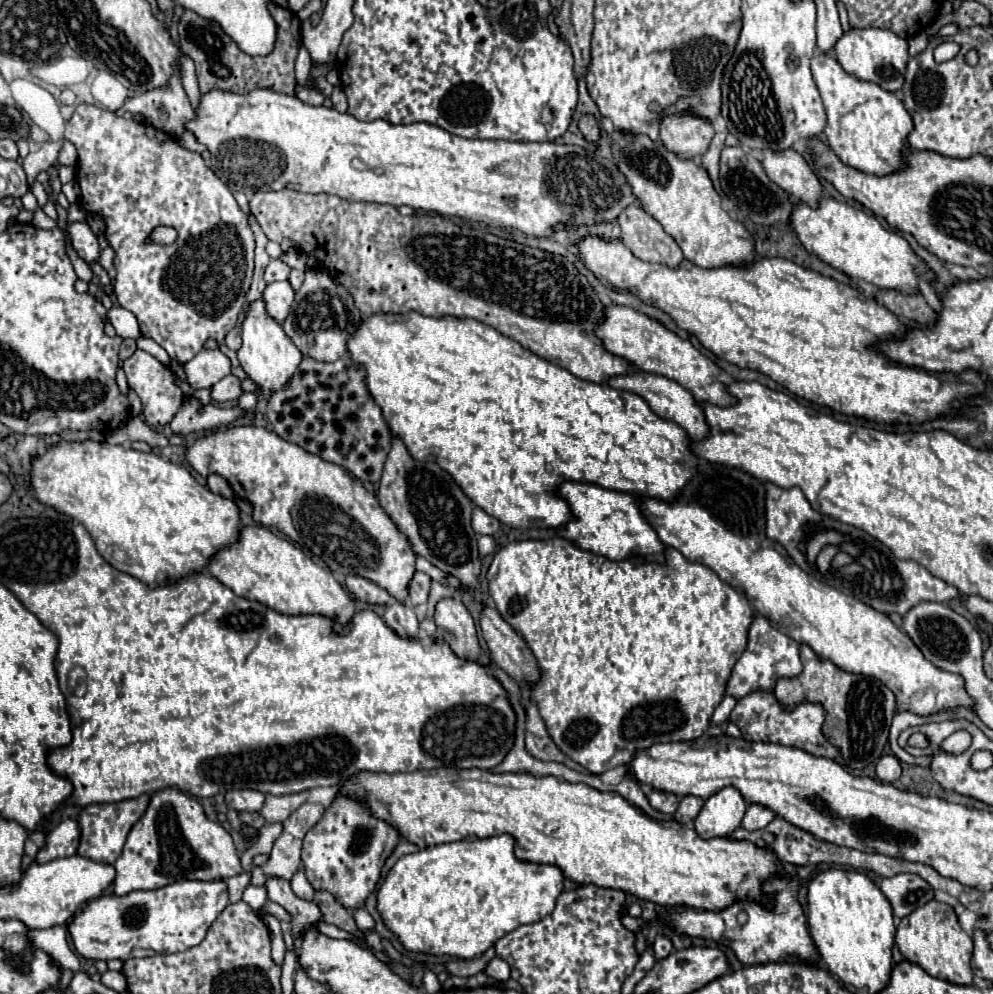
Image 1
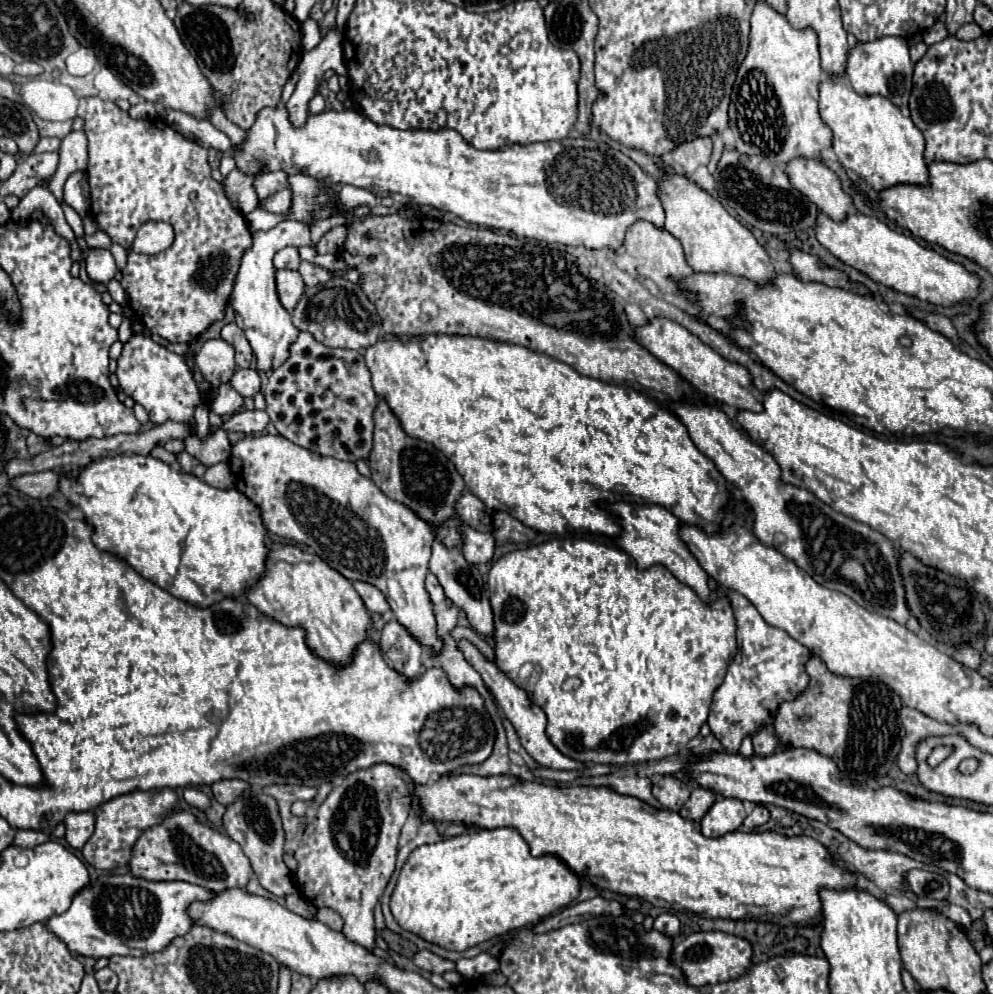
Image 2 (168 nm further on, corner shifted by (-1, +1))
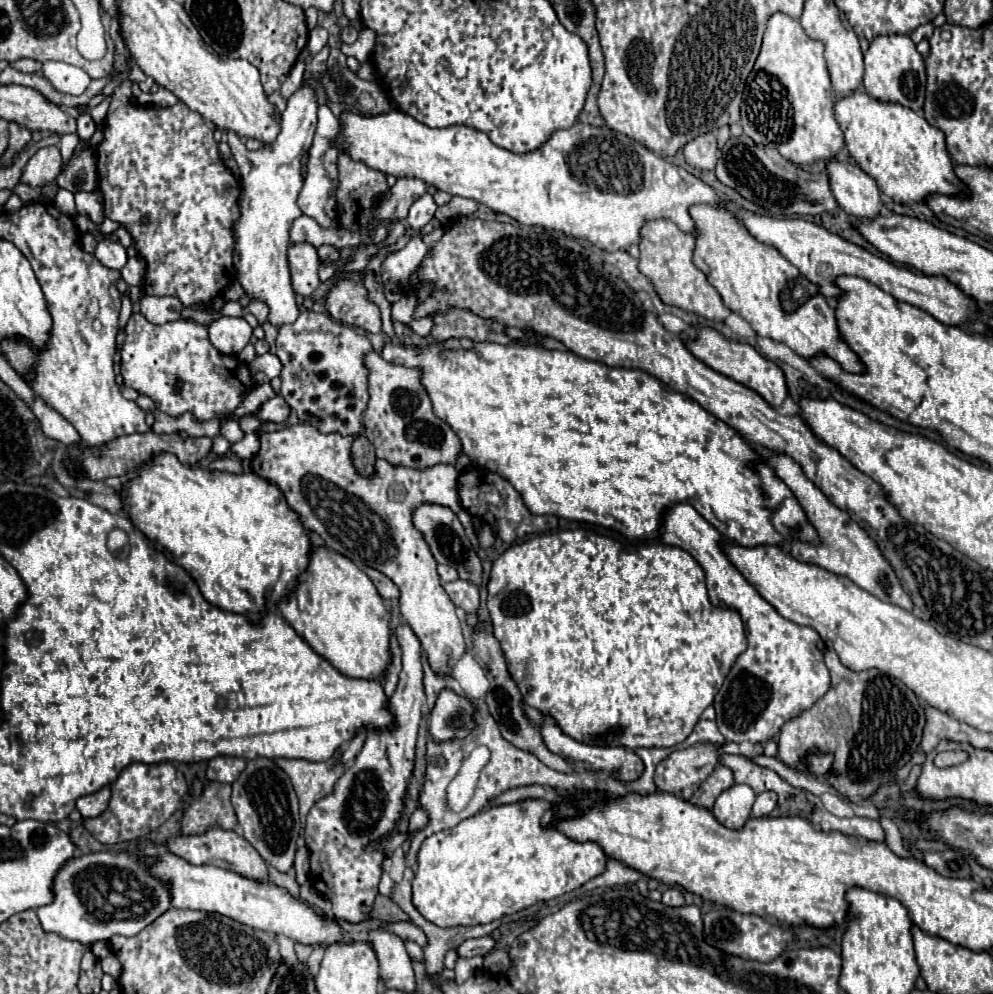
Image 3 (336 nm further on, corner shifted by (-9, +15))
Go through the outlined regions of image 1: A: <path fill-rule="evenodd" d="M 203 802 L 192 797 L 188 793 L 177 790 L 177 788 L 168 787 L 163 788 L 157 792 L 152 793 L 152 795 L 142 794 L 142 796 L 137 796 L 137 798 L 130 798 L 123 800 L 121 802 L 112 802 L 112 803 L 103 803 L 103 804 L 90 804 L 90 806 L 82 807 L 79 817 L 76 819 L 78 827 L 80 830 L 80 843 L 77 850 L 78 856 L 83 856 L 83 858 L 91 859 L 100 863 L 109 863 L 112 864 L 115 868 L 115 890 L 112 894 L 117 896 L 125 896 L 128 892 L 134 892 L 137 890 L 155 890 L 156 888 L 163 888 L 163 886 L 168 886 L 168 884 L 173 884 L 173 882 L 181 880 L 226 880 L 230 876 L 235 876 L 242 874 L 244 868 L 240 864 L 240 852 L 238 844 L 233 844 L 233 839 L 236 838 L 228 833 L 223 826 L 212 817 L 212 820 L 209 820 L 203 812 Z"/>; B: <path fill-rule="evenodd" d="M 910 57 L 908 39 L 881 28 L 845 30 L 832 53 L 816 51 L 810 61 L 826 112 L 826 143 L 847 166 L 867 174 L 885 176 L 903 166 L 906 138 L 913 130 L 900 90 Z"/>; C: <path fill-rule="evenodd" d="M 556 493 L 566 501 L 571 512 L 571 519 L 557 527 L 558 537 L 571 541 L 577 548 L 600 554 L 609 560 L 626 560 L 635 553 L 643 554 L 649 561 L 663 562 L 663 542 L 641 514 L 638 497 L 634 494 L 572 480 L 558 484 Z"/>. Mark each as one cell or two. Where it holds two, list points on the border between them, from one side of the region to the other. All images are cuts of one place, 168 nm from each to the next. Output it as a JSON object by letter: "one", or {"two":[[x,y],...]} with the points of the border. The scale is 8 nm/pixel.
{"A":{"two":[[150,795],[142,814],[128,831],[121,853],[113,864]]},"B":{"two":[[833,53],[834,58],[845,70],[899,94]]},"C":"one"}

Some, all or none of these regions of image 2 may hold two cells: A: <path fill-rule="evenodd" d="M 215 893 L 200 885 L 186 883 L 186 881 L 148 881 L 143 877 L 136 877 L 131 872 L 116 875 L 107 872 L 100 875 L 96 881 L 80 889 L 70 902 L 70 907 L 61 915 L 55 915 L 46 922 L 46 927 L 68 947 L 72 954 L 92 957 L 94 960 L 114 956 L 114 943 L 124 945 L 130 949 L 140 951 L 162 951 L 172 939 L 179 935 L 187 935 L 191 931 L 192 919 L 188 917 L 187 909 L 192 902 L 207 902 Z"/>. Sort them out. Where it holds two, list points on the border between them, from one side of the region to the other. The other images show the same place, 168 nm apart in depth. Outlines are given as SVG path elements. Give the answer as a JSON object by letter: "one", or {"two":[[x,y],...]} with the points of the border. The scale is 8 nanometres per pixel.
{"A":"one"}

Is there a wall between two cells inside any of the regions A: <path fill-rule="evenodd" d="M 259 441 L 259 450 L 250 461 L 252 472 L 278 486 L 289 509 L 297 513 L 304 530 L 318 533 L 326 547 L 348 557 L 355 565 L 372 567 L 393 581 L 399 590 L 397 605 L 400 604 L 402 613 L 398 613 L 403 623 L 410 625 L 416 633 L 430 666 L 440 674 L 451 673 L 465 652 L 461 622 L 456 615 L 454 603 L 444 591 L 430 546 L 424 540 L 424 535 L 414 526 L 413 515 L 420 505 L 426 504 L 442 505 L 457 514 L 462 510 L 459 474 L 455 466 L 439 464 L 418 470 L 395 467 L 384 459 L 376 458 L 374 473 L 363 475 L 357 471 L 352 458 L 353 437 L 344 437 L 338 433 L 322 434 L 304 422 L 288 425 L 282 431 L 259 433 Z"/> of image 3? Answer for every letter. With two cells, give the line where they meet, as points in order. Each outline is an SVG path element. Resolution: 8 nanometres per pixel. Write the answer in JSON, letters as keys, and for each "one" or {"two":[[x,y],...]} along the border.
{"A":"one"}

